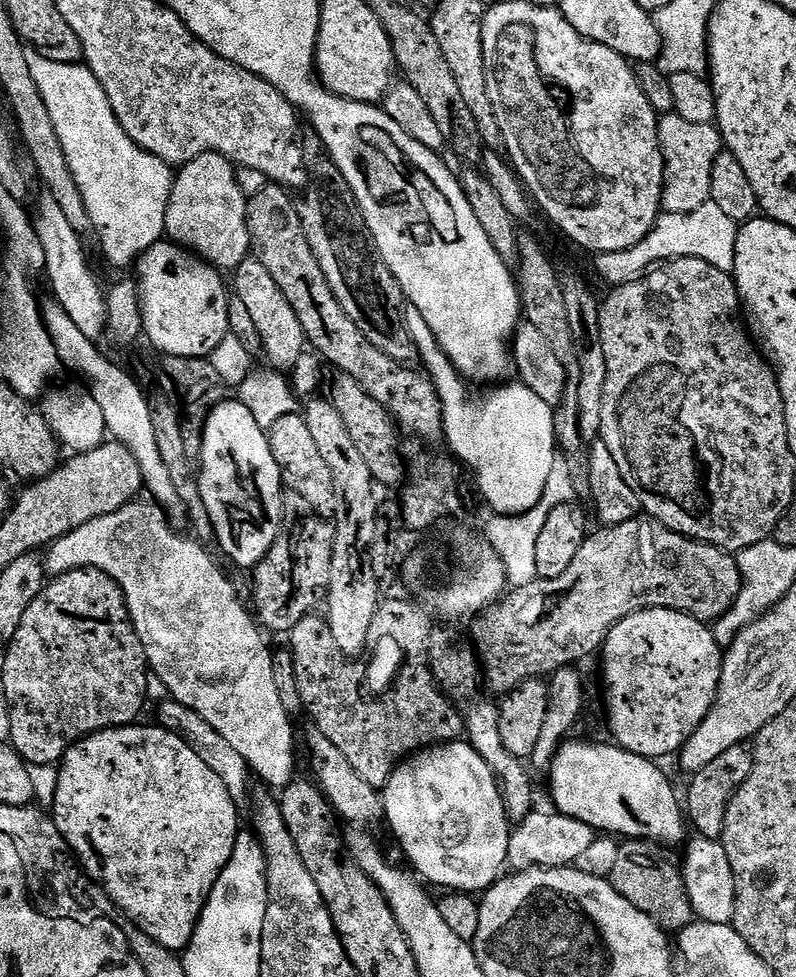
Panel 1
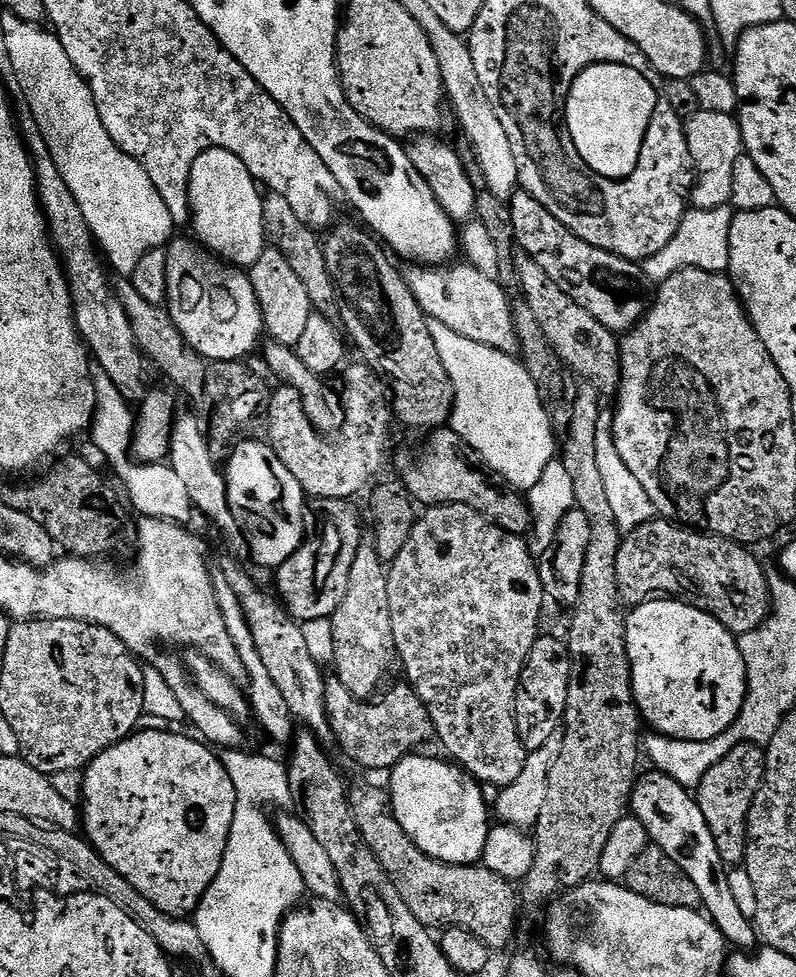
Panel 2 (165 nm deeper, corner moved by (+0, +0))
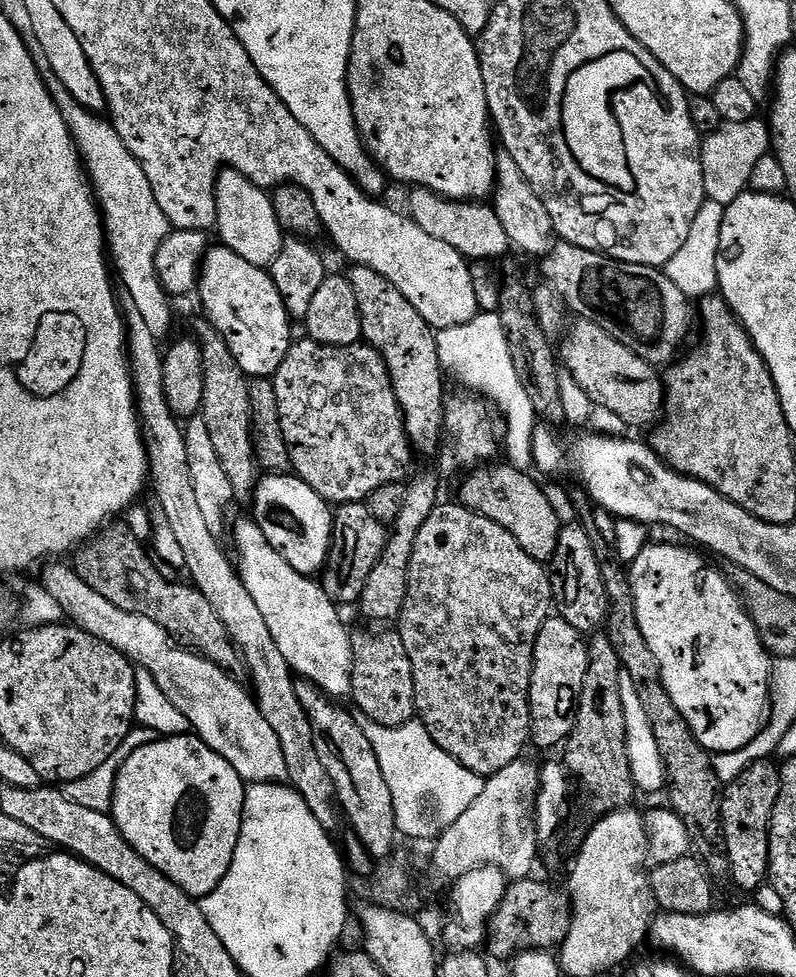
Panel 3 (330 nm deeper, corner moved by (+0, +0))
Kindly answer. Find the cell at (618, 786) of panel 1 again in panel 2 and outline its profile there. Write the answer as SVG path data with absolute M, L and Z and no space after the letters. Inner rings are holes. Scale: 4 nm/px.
M651 775L645 780L643 777L633 787L631 815L636 816L642 826L646 826L649 841L670 858L674 858L678 866L682 866L682 870L698 890L703 911L729 945L736 950L755 949L758 933L750 917L738 910L738 902L730 891L726 866L720 861L718 846L714 846L714 834L710 834L710 826L706 826L706 818L702 818L702 810L696 805L695 795L669 776Z

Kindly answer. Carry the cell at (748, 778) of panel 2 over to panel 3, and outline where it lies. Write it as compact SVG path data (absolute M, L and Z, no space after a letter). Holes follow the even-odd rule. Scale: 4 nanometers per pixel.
M771 759L755 760L743 769L732 785L725 787L720 801L720 816L723 824L726 850L732 871L731 883L748 894L755 893L768 880L768 827L772 811L780 793L780 768L771 764Z

